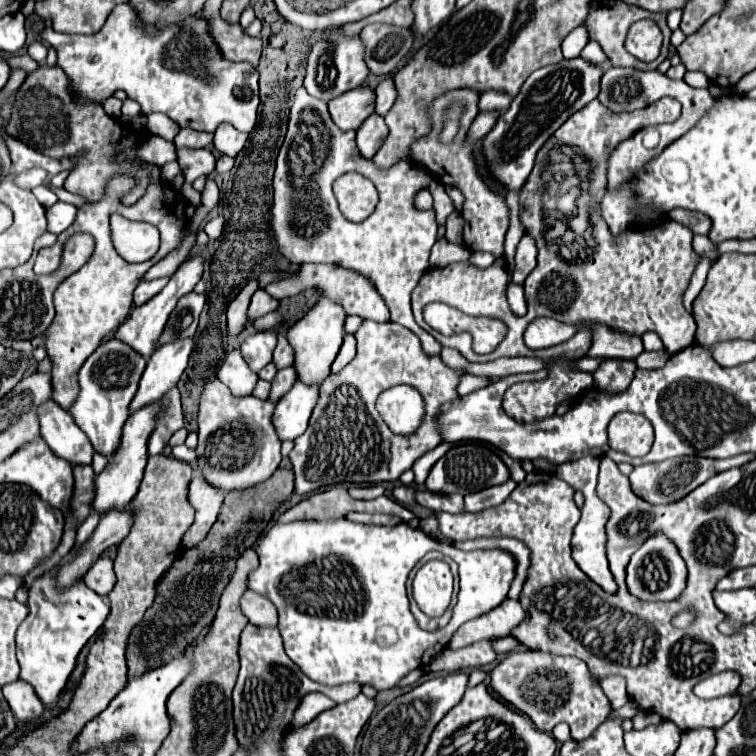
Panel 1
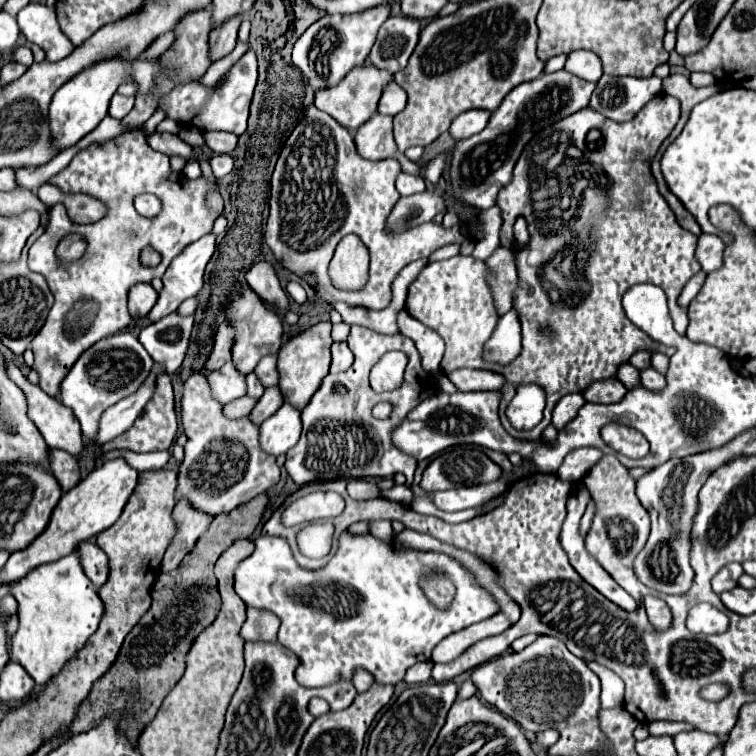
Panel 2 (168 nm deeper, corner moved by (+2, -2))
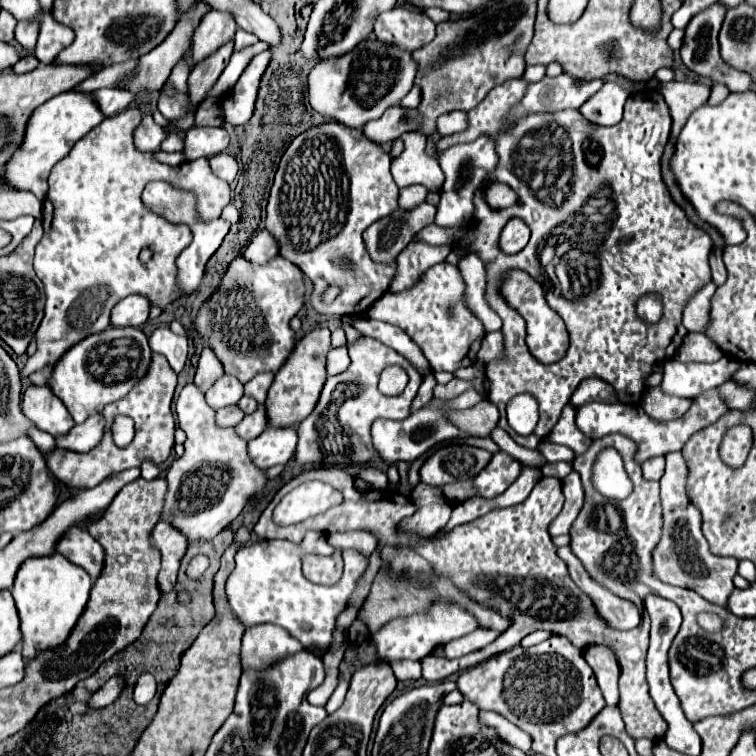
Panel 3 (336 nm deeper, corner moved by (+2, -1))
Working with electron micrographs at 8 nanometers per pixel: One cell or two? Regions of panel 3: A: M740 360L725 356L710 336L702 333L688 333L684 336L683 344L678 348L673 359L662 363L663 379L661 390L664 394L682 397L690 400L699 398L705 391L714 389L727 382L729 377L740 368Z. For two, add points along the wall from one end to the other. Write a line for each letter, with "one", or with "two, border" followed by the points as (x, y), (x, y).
A: two, border (723, 355), (712, 362), (682, 362), (675, 357)

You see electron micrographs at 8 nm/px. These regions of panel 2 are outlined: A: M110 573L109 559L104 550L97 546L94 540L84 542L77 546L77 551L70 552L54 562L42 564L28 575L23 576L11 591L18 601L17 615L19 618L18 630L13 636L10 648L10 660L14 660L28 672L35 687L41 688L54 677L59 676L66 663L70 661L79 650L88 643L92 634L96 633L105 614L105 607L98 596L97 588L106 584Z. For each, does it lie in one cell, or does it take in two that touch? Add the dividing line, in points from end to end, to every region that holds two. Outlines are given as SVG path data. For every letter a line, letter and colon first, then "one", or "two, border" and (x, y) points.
A: two, border (77, 551), (83, 573), (96, 589)

